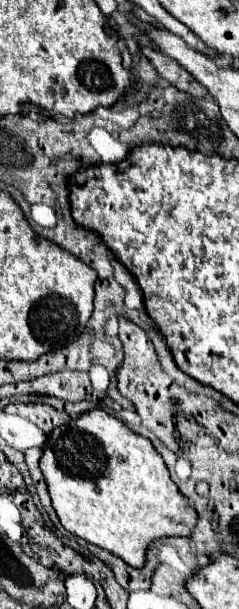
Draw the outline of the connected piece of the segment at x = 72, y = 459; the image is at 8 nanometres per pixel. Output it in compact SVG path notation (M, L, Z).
M101 408L89 410L77 420L55 428L49 434L49 442L45 444L39 464L63 528L99 548L109 550L133 568L145 566L145 554L151 542L167 536L191 536L197 524L197 512L171 480L169 470L151 440L135 434L119 418Z

